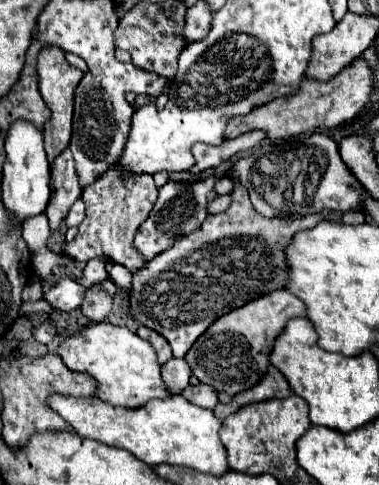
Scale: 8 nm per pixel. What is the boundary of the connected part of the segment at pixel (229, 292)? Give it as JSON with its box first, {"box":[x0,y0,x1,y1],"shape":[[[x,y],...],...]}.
{"box":[129,182,341,358],"shape":[[[235,182],[231,198],[233,202],[225,212],[207,216],[197,232],[179,238],[169,250],[133,274],[129,314],[143,326],[163,334],[175,358],[183,358],[193,342],[223,314],[263,294],[287,288],[289,266],[285,248],[297,232],[309,230],[323,220],[341,222],[341,212],[329,210],[299,220],[263,217],[253,210],[249,192],[239,182]]]}

